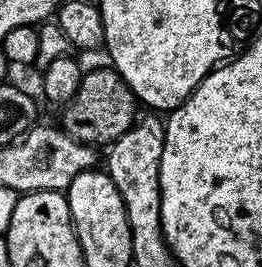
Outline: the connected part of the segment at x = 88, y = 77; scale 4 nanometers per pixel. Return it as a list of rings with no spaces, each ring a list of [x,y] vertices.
[[[113,67],[94,68],[83,71],[82,81],[75,96],[61,109],[62,131],[80,143],[93,146],[109,146],[121,138],[139,119],[140,103],[133,90],[126,85],[124,78]]]

